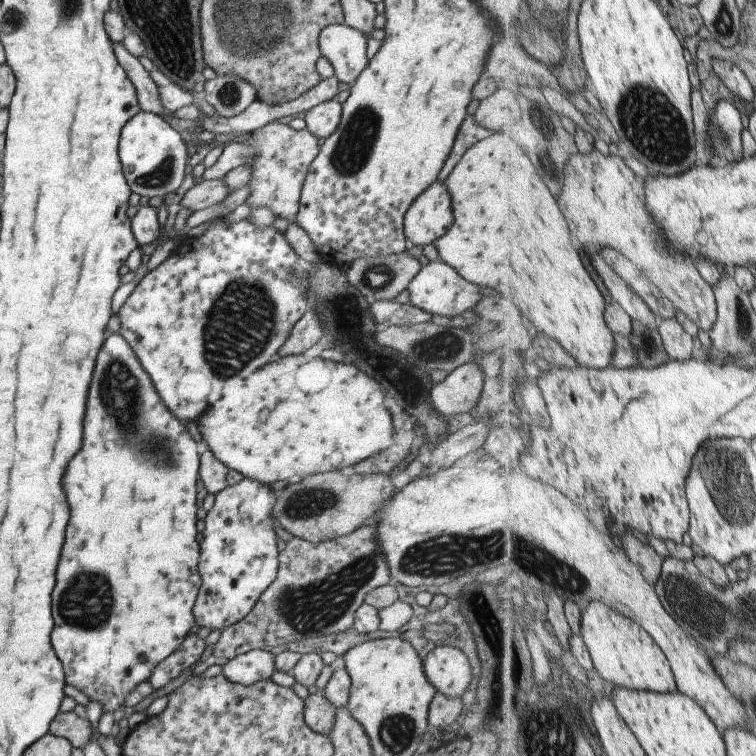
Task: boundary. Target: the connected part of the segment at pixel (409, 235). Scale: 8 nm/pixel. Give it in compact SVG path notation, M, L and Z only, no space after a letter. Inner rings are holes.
M434 181L410 205L403 220L403 231L411 246L426 246L448 232L452 226L452 203L446 186Z

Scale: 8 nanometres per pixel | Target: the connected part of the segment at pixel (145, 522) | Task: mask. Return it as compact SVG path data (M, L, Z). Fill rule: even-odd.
M115 332L102 344L94 376L88 388L88 402L86 402L86 414L84 414L84 444L78 456L72 458L68 464L68 472L64 472L64 492L68 496L70 504L70 522L66 528L66 544L62 548L62 558L58 564L56 574L56 588L52 592L52 612L54 612L54 632L52 632L52 648L60 662L64 664L66 682L74 688L84 692L88 698L98 700L103 706L103 713L113 712L122 708L124 698L140 683L149 680L152 668L172 654L188 638L186 634L195 624L193 606L201 587L201 578L197 564L200 556L200 533L196 529L196 512L198 502L196 501L196 482L198 482L200 455L202 447L196 443L188 429L181 423L176 415L173 415L166 405L160 400L157 390L154 388L150 375L144 370L132 347L126 339ZM138 424L144 424L144 430L148 434L140 434ZM152 436L158 438L158 448L162 450L162 460L158 456L152 456Z

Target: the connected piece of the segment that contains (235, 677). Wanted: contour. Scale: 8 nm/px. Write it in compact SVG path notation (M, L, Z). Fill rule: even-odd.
M252 649L228 659L221 672L228 680L247 687L270 679L275 670L275 656L272 653Z

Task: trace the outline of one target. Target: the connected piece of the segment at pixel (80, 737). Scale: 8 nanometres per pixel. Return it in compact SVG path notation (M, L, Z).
M60 711L51 722L49 733L68 739L73 748L83 750L92 740L92 724L86 717L80 717L74 711Z

